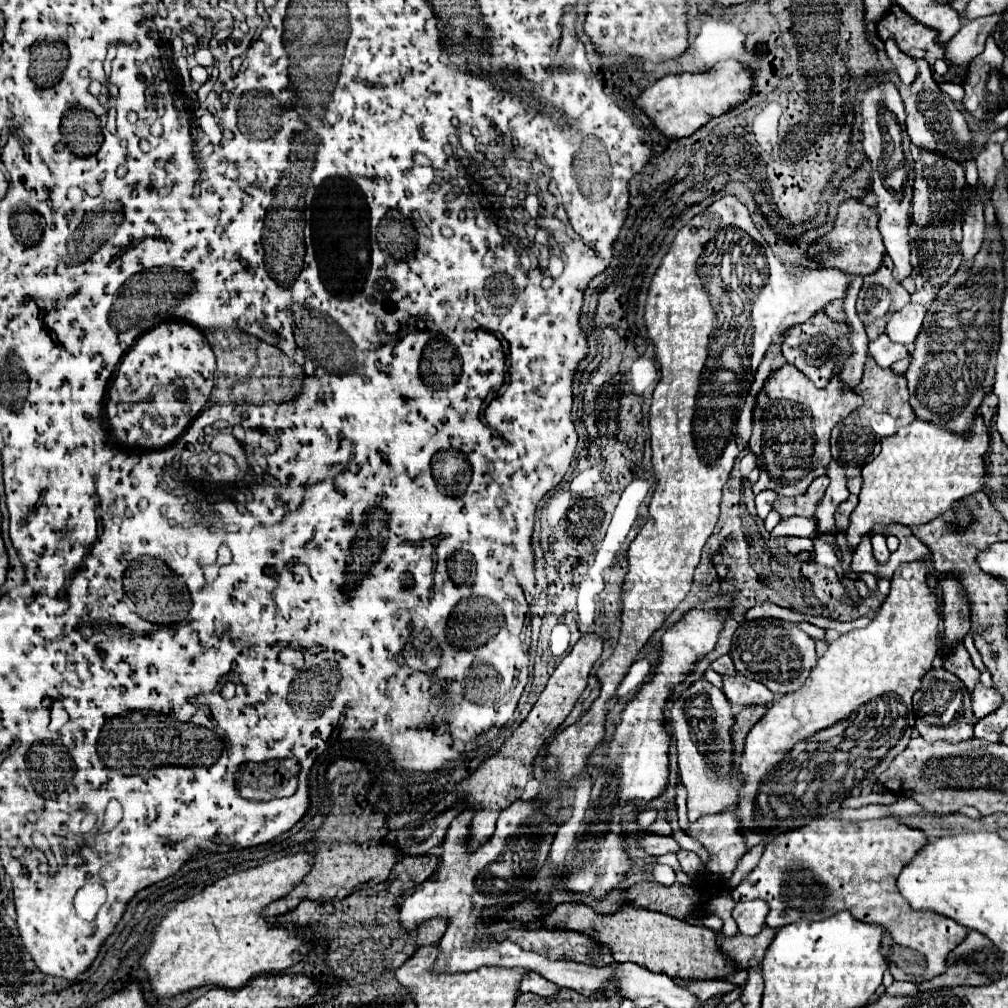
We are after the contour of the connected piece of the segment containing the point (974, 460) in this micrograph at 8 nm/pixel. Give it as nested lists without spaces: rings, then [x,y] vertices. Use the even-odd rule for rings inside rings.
[[[976,414],[972,428],[964,434],[950,432],[946,428],[940,428],[938,424],[932,424],[922,418],[914,418],[912,424],[900,428],[894,436],[884,438],[882,442],[882,452],[862,468],[862,492],[860,492],[860,502],[854,508],[850,516],[850,526],[846,530],[848,544],[850,548],[856,548],[860,542],[862,534],[872,532],[872,526],[876,522],[900,522],[906,526],[916,526],[916,524],[926,524],[932,518],[944,514],[946,510],[952,508],[958,498],[964,498],[974,492],[984,492],[984,484],[980,482],[980,474],[984,474],[984,456],[988,450],[988,426],[984,424],[982,416]]]

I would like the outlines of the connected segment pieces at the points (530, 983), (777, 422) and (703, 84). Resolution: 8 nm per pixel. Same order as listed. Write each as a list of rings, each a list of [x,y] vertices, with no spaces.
[[[526,972],[520,980],[520,992],[534,992],[534,994],[542,994],[542,996],[554,996],[558,992],[558,986],[548,982],[544,976],[540,976],[538,972]]]
[[[792,364],[772,372],[756,394],[750,450],[756,454],[760,478],[752,486],[754,494],[762,490],[774,490],[780,496],[804,494],[816,476],[826,474],[824,466],[828,466],[828,458],[832,458],[832,428],[846,420],[860,404],[862,398],[852,390],[844,390],[838,374],[830,378],[826,388],[816,388],[814,382]]]
[[[736,60],[718,62],[712,70],[702,74],[668,74],[644,88],[636,96],[636,106],[652,120],[658,132],[662,132],[668,140],[678,140],[682,136],[694,134],[710,118],[720,116],[732,106],[744,102],[752,90],[750,74],[752,72]]]

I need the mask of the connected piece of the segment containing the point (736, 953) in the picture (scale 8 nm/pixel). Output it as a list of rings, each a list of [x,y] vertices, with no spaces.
[[[764,926],[760,930],[760,934],[756,936],[744,936],[744,934],[736,934],[732,938],[722,938],[720,940],[720,948],[736,960],[738,968],[752,968],[758,966],[766,954],[766,948],[772,944],[776,936],[776,930],[770,926]]]

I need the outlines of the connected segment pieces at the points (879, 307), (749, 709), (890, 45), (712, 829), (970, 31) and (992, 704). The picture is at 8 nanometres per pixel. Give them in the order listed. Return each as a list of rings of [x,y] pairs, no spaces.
[[[884,254],[880,268],[874,274],[864,276],[864,286],[856,304],[860,320],[866,326],[868,338],[872,340],[882,334],[888,318],[908,302],[910,294],[892,276],[892,260],[888,254]]]
[[[758,704],[758,706],[744,706],[734,720],[734,726],[730,728],[730,736],[732,736],[732,746],[734,746],[734,762],[738,762],[738,758],[742,756],[742,746],[744,746],[744,738],[750,732],[750,728],[768,712],[768,704]]]
[[[892,38],[884,42],[884,50],[886,50],[886,56],[892,60],[892,64],[894,64],[894,68],[896,68],[898,78],[900,78],[906,86],[910,86],[910,84],[914,82],[914,78],[916,78],[916,64],[912,62],[912,58],[908,58],[908,56],[896,46],[896,42],[894,42]]]
[[[726,810],[726,812],[720,812],[720,814],[708,814],[708,816],[700,816],[696,822],[688,822],[688,828],[686,828],[686,834],[690,838],[694,838],[696,842],[700,842],[710,858],[708,858],[708,864],[706,868],[714,874],[720,874],[722,878],[730,878],[730,874],[736,870],[736,864],[738,860],[742,858],[744,854],[744,840],[740,838],[740,830],[736,830],[736,818],[734,818],[734,812]]]
[[[1004,12],[964,22],[962,28],[958,30],[958,34],[946,44],[948,60],[952,60],[954,66],[964,66],[966,68],[970,64],[970,60],[976,54],[980,54],[980,50],[984,50],[986,36],[996,26],[996,22],[1002,18],[1002,14]]]
[[[982,682],[976,684],[976,688],[974,688],[974,692],[972,692],[972,710],[974,710],[974,714],[976,714],[978,718],[994,712],[996,708],[1000,708],[1000,704],[1002,704],[1002,700],[1000,700],[1000,696],[996,694],[996,690],[984,688]]]

